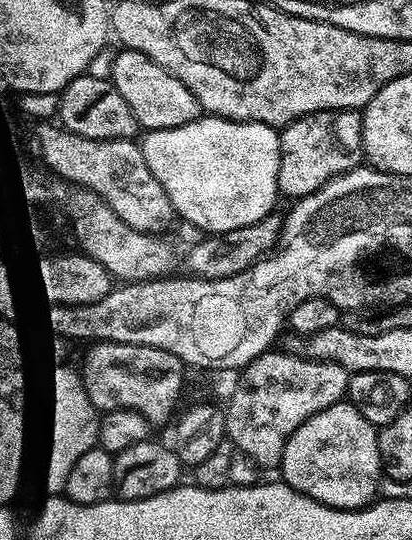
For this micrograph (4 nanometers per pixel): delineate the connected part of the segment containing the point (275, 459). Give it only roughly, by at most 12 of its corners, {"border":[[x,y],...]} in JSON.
{"border":[[272,349],[242,368],[226,438],[278,468],[309,417],[347,394],[326,359]]}

